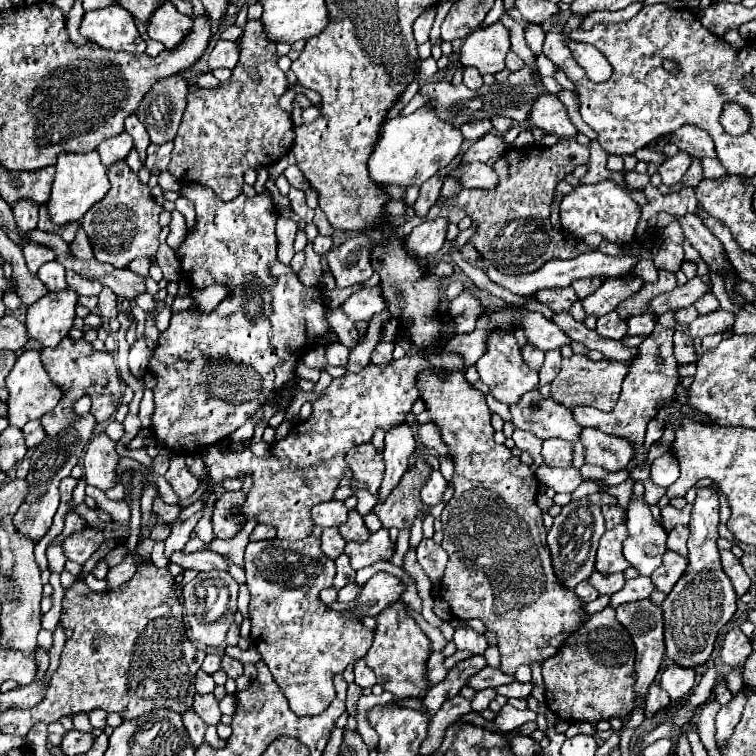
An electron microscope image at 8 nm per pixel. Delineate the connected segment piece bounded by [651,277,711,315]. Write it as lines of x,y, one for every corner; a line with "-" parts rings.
693,277
685,285
679,285
675,291
657,295
651,301
651,311
655,311
655,313
661,315
665,311
677,311
677,309
689,307
689,305
693,305
699,297
703,297
709,291
711,291
709,283
705,283
701,277

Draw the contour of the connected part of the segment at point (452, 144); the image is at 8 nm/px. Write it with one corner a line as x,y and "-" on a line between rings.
421,107
407,117
399,115
383,125
383,133
375,143
367,163
369,177
379,185
423,185
431,175
451,163
451,159
459,153
461,143
461,131
437,119
437,115
429,107

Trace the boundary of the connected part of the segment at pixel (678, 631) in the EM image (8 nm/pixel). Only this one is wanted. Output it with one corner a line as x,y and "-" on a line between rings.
711,487
697,489
697,499
693,503
689,523
691,535
687,541
689,565
683,577
675,583
671,593
661,603
665,617
665,655
683,669
697,669
709,659
719,629
733,617
737,609
737,595
719,563
717,523
719,495

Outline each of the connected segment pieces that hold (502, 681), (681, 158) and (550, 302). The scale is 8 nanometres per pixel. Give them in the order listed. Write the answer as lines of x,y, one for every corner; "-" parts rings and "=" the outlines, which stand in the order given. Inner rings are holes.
485,667
481,669
477,675
473,675
469,679
467,685
471,685
473,689
485,689
485,687
499,687
499,685
507,685
507,683
513,683
515,677
513,675
503,675
501,669
493,669
493,667
=
679,151
677,155
673,155
671,159
667,159
661,167
659,167
659,175
663,179
665,185
675,185
681,181
683,173
689,169
693,157
687,151
=
563,287
563,289
541,289
535,299
543,305
547,305
553,313
559,311
569,311
573,301
577,301
577,295
573,287

